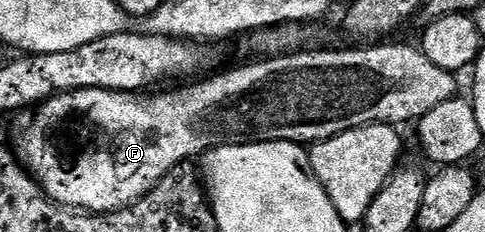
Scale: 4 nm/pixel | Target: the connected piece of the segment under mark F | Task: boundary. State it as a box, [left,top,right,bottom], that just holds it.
[16,42,459,214]

